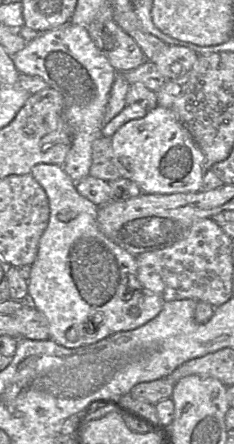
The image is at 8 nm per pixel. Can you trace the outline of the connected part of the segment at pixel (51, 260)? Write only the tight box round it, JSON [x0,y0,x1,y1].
[27,163,163,348]

